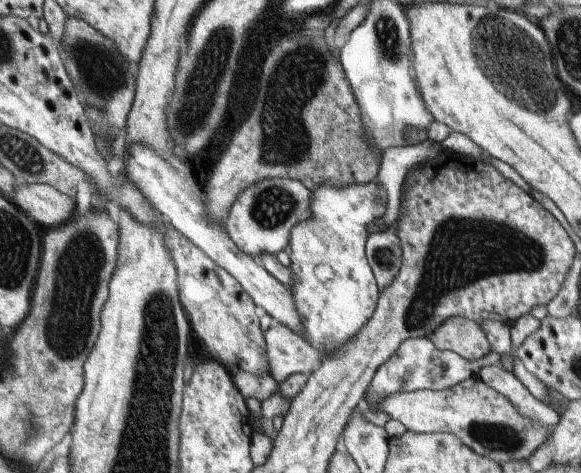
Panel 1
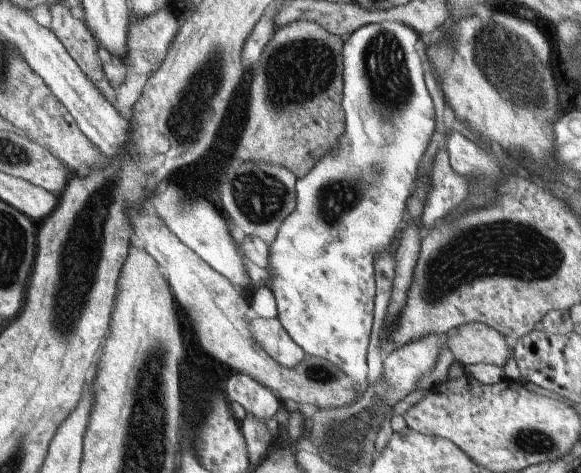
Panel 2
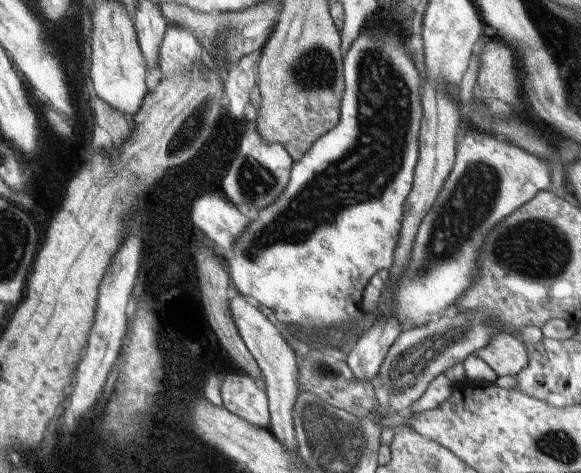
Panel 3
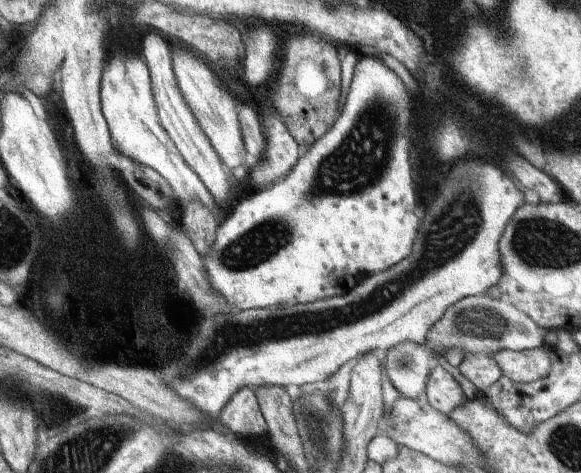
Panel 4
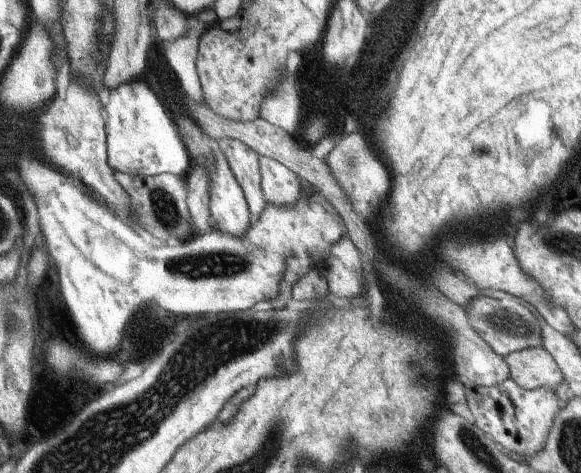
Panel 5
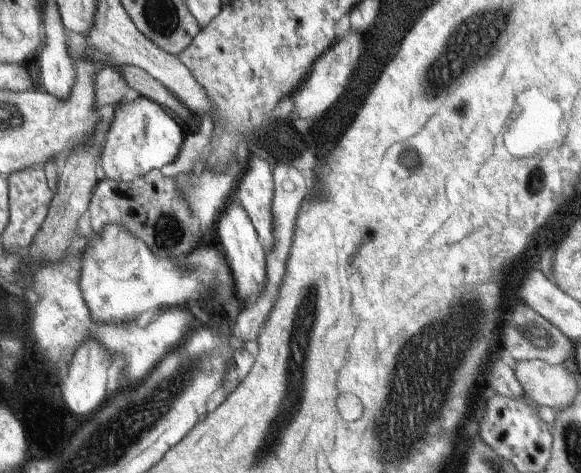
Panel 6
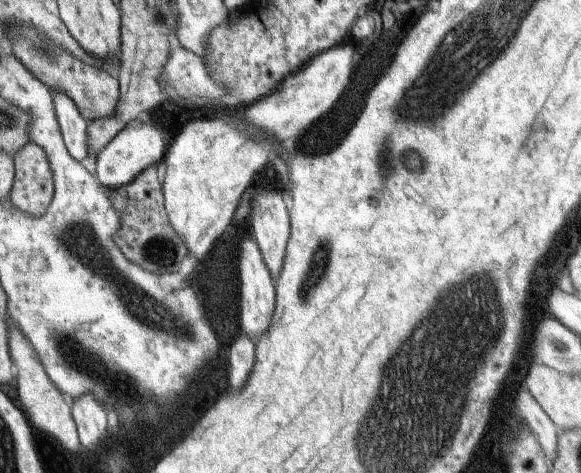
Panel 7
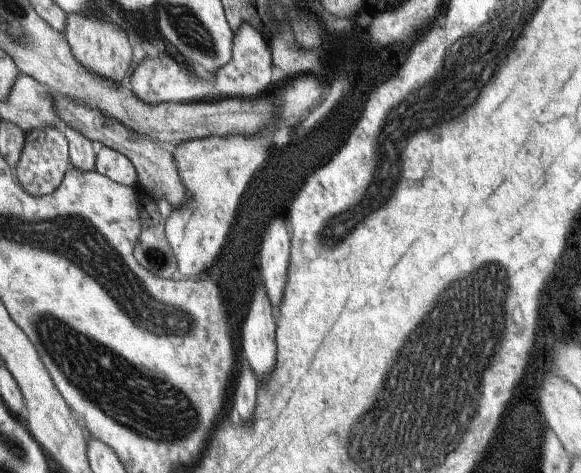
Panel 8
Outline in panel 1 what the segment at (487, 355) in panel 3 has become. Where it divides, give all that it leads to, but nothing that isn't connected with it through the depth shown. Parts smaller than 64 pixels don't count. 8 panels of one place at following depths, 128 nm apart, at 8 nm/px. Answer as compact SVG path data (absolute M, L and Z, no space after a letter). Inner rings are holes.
M459 316L443 320L425 339L437 350L453 351L467 360L479 360L490 353L489 342L479 324Z

